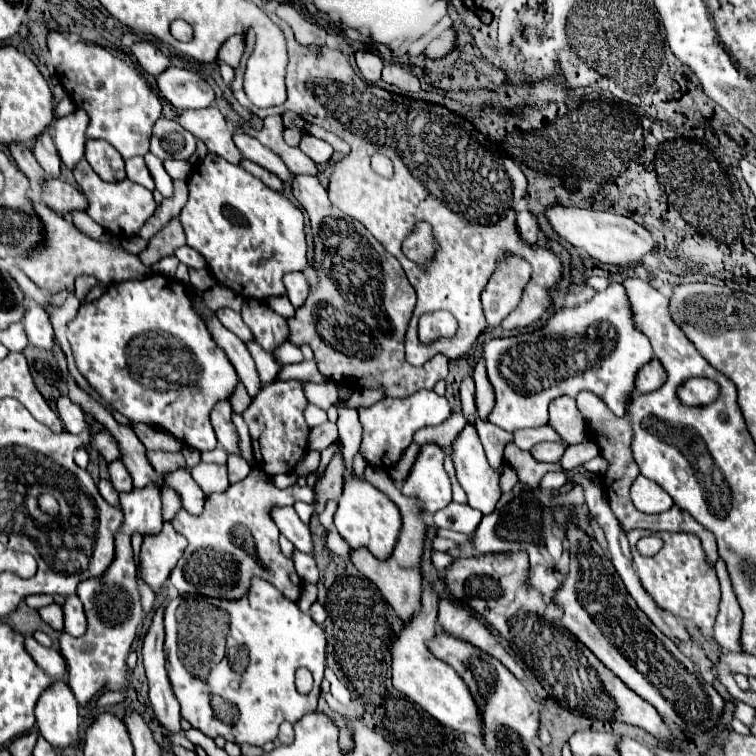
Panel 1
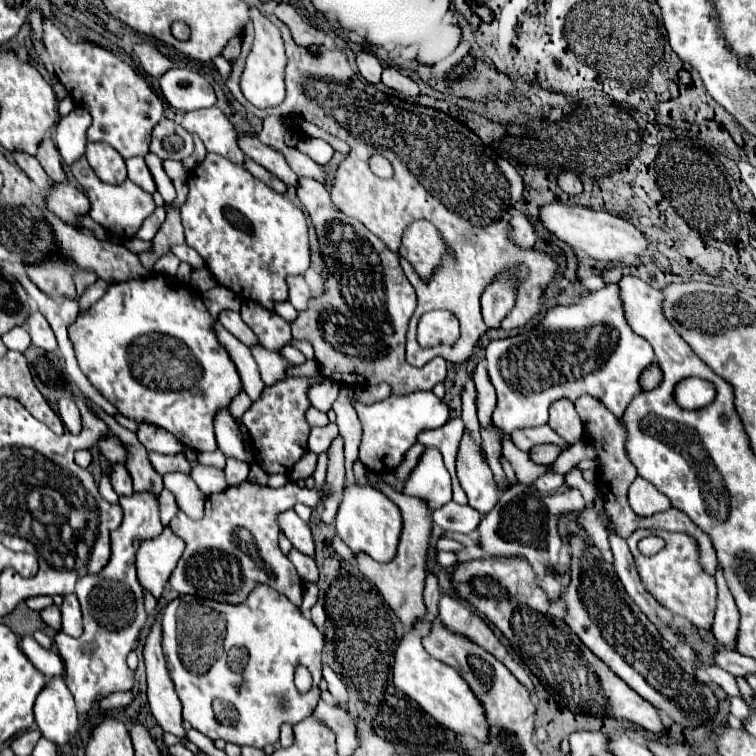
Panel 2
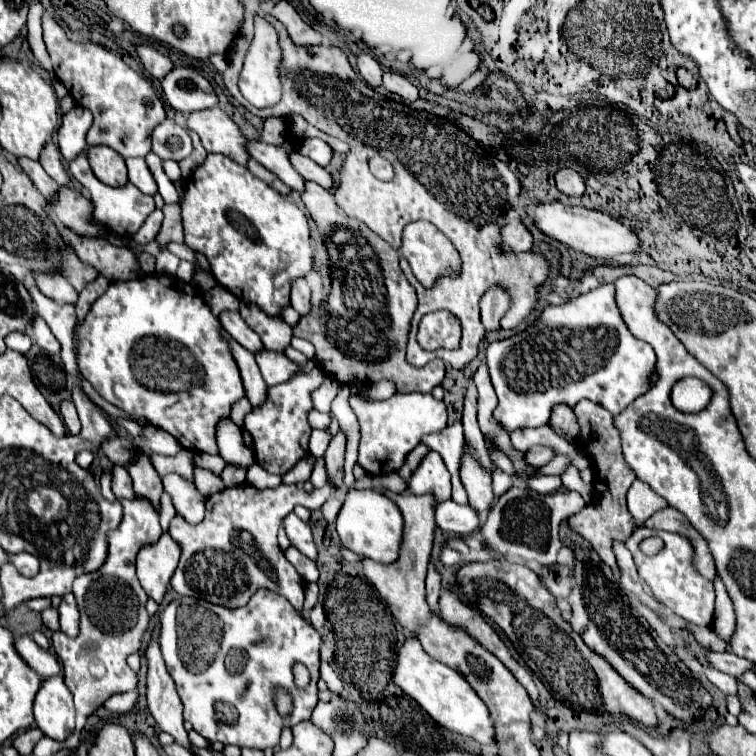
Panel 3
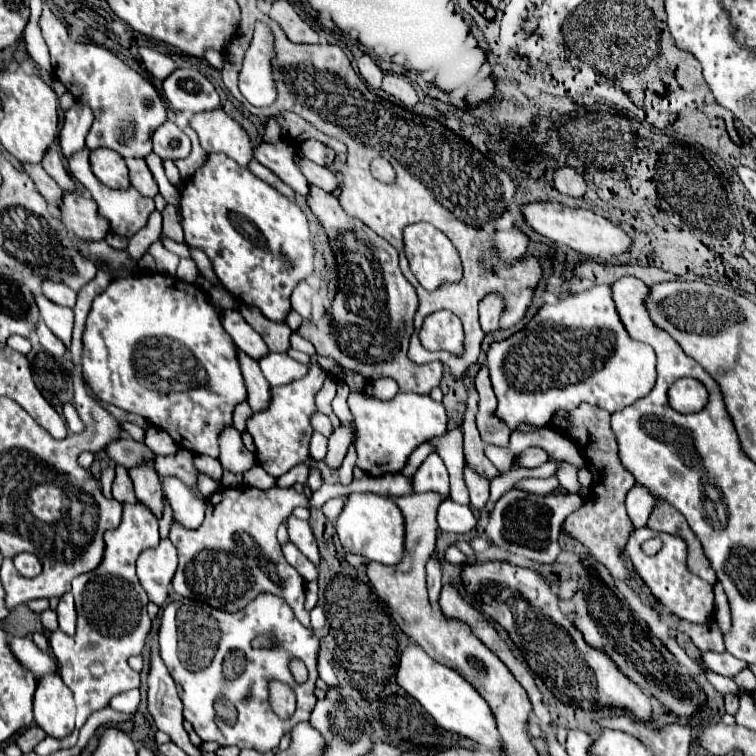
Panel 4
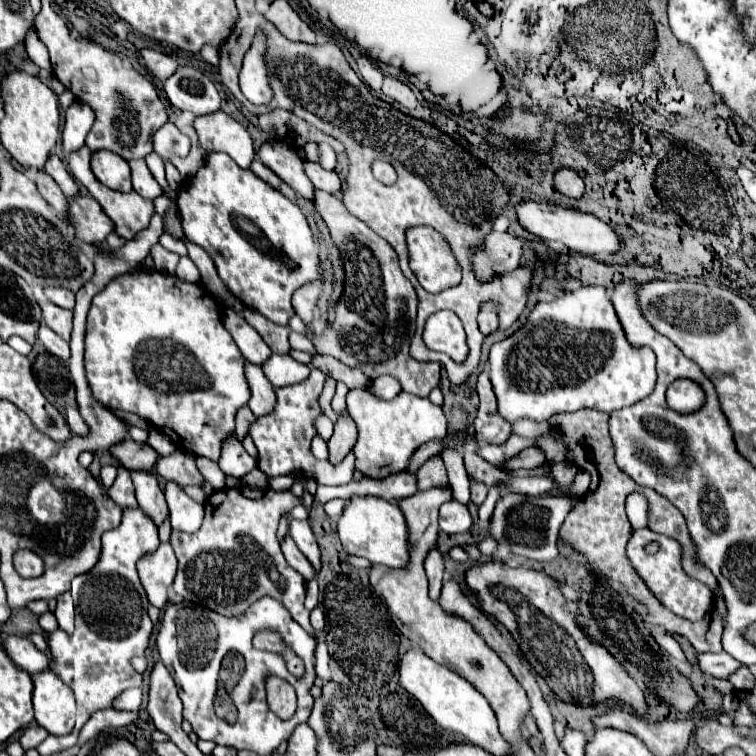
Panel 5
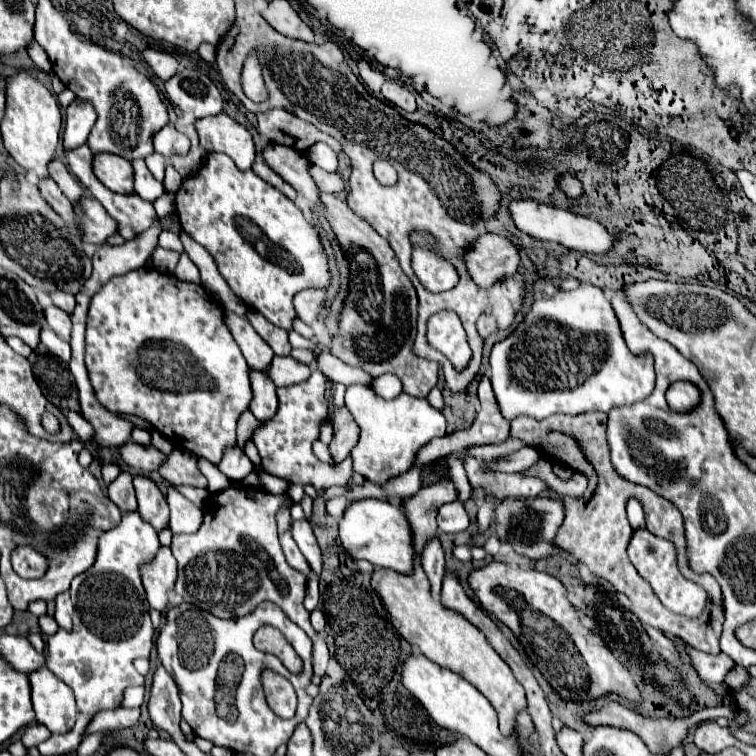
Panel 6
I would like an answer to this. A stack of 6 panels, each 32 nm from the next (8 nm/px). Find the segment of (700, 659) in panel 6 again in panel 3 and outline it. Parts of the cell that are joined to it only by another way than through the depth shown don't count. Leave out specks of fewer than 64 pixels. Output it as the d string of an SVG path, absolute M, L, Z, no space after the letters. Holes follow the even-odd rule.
M710 652L706 658L708 658L708 664L712 668L716 668L716 670L720 670L724 674L730 674L730 676L740 676L742 672L754 668L754 664L750 660L738 658L732 652Z

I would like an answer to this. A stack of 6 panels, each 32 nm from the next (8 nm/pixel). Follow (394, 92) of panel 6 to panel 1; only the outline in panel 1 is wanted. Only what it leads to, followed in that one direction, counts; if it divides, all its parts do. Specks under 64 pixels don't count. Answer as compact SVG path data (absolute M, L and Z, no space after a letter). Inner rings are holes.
M388 62L384 66L382 80L396 86L396 88L400 88L404 94L414 94L414 92L420 90L420 80L414 74L410 74L408 70L404 70L402 66L392 64L392 62Z

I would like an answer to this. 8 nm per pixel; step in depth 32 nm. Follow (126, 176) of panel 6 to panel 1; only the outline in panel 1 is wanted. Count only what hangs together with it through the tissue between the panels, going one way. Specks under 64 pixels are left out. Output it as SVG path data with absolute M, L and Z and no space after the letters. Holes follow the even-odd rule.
M104 140L86 142L86 160L104 182L120 182L126 178L124 160L116 154L116 148Z

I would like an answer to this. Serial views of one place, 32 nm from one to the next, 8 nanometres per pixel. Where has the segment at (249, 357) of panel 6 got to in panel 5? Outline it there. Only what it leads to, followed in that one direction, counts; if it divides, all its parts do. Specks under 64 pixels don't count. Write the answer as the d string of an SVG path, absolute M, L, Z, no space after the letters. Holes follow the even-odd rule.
M224 310L222 322L228 328L228 332L232 334L234 342L238 344L240 352L244 354L244 358L248 362L262 366L272 356L272 350L266 346L266 342L260 338L260 334L234 310Z

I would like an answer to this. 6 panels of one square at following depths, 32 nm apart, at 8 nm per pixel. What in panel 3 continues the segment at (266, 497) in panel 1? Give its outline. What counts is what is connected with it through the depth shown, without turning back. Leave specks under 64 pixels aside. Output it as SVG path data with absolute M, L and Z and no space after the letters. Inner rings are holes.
M240 484L208 496L206 518L196 526L190 526L180 516L174 516L174 520L170 522L170 536L182 548L178 568L172 576L174 592L224 608L240 608L248 604L256 590L266 588L284 596L296 608L296 612L304 620L308 620L302 612L302 578L300 574L296 574L296 568L284 558L276 534L282 526L284 514L292 512L294 506L304 506L306 502L312 502L312 508L318 510L338 490L346 492L349 488L336 488L332 484L326 484L308 494L304 490L298 490L296 486L258 490L250 484Z

